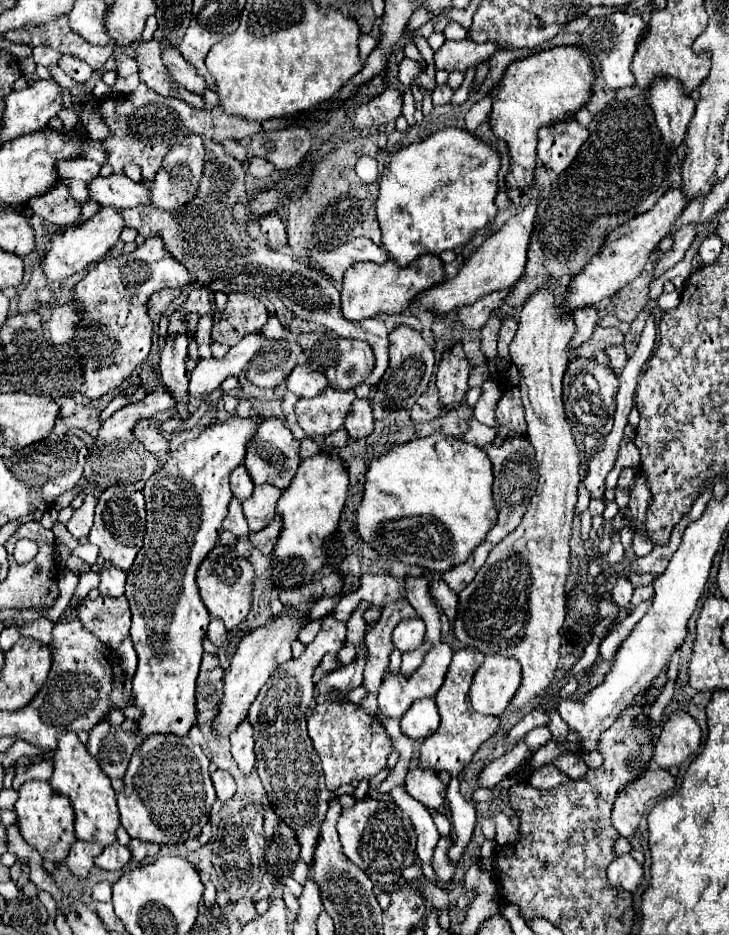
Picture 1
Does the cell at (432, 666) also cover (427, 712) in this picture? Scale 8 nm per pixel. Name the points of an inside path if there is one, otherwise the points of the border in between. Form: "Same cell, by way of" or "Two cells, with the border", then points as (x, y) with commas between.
Two cells, with the border (399, 719), (402, 719), (402, 716), (406, 713), (406, 710), (416, 700), (421, 700), (422, 698), (435, 698)

